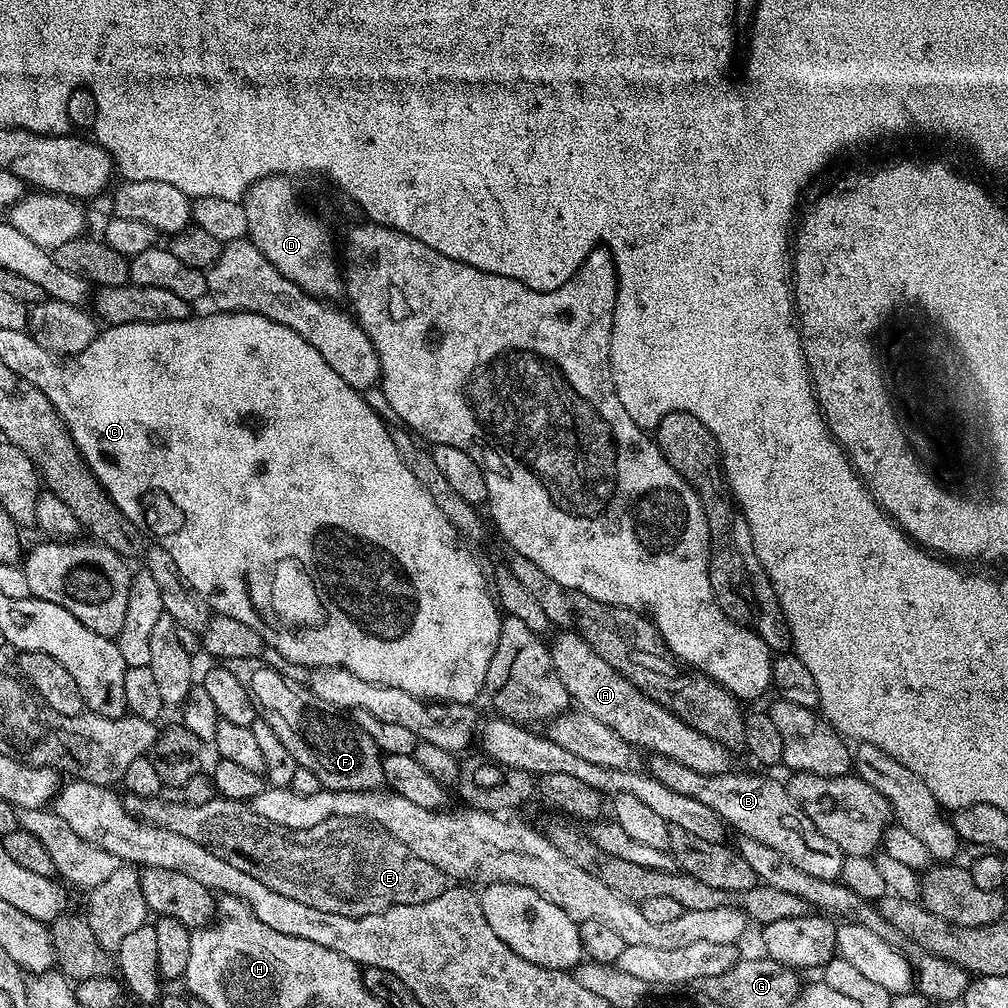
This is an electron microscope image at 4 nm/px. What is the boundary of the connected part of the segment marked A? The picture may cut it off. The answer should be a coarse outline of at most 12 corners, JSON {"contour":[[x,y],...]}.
{"contour":[[579,631],[551,637],[579,711],[645,753],[698,774],[733,749],[694,730],[598,655]]}

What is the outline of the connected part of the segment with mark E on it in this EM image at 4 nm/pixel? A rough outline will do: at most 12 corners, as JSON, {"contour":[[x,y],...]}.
{"contour":[[129,795],[129,812],[258,882],[357,920],[450,887],[394,834],[310,830],[243,800]]}

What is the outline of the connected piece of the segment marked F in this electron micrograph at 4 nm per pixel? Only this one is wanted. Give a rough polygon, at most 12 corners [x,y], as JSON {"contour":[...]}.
{"contour":[[259,659],[227,668],[329,792],[375,792],[380,747]]}

